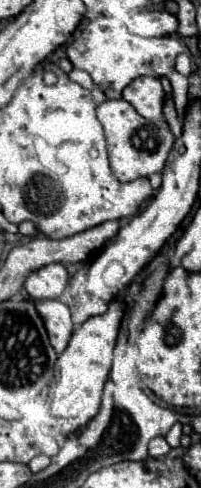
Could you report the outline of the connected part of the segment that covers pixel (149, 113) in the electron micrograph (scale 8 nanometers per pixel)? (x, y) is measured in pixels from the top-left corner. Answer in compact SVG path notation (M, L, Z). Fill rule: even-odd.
M138 77L134 83L126 86L122 98L129 101L144 119L154 121L154 125L164 125L166 117L162 113L166 93L162 89L160 79L154 77Z

